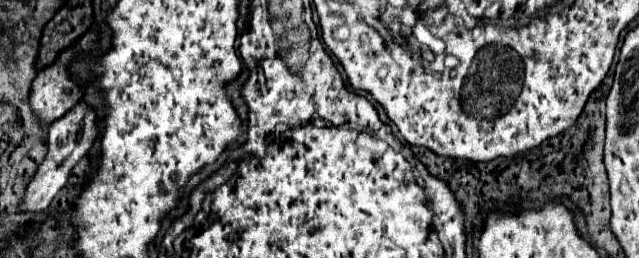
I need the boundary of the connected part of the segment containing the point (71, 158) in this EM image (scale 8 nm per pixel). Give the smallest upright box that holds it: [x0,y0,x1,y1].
[19,102,97,214]

